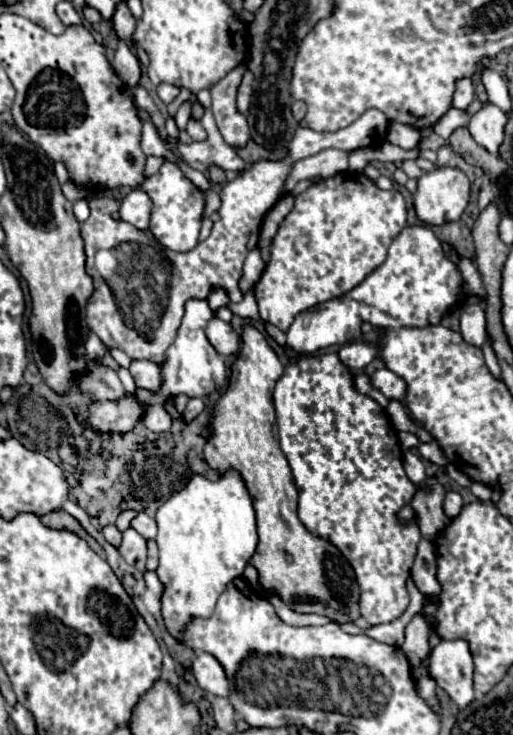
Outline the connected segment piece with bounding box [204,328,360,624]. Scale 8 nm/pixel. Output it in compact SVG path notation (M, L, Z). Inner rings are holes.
M244 328L238 360L232 364L230 386L218 400L214 418L210 420L212 438L204 448L204 456L208 466L220 476L236 470L252 496L260 542L250 564L258 570L260 586L268 594L278 596L294 612L320 614L338 624L356 622L360 608L354 570L330 542L312 536L296 516L298 490L274 430L272 392L282 374L284 366L264 334L256 328Z

